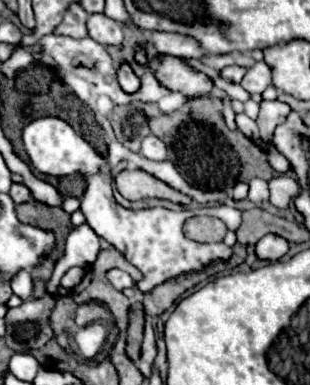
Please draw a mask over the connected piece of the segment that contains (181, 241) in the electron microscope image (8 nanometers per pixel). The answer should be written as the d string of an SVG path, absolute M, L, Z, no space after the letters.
M58 117L34 119L24 127L22 139L24 139L26 153L30 157L30 163L40 173L56 177L80 173L84 177L86 191L80 199L80 211L86 217L86 223L100 237L104 237L108 243L112 243L134 267L138 267L142 271L144 279L138 281L138 289L142 293L148 293L156 285L162 285L164 281L178 277L182 273L200 271L210 261L230 259L230 255L232 255L230 247L226 247L224 243L218 243L218 245L196 243L184 235L182 225L188 219L188 215L212 215L212 217L222 219L228 229L236 229L236 227L240 227L240 217L242 217L240 210L218 205L218 207L204 207L204 209L194 209L194 211L170 211L170 209L162 209L162 207L130 211L130 209L120 207L114 199L111 187L111 166L107 155L100 155L66 121L62 121Z

